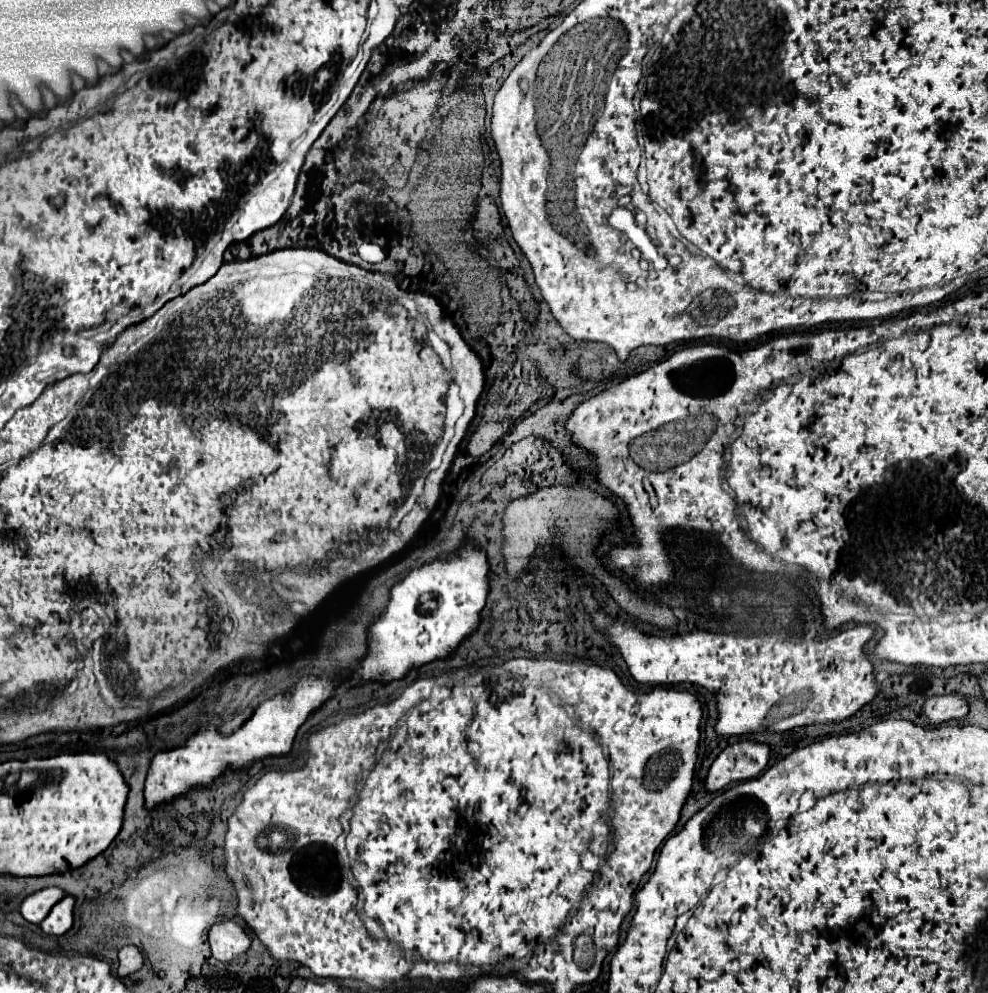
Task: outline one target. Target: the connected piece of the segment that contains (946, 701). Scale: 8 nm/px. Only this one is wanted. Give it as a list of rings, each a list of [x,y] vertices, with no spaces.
[[[958,695],[928,697],[922,705],[922,717],[928,725],[944,725],[948,721],[958,721],[968,715],[968,703]]]

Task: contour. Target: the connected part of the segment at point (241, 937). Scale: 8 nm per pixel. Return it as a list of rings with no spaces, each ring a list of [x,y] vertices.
[[[234,921],[216,923],[210,929],[208,941],[212,947],[212,955],[222,963],[234,961],[238,955],[246,953],[252,943],[252,939],[246,935],[246,931]]]

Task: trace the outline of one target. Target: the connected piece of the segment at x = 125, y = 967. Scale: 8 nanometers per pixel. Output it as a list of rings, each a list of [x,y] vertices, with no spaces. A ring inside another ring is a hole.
[[[134,945],[122,947],[120,953],[118,953],[118,957],[120,957],[120,969],[118,969],[118,975],[120,975],[120,977],[132,975],[132,973],[136,973],[138,969],[142,969],[142,965],[144,965],[142,953],[140,953],[138,947],[134,947]]]

